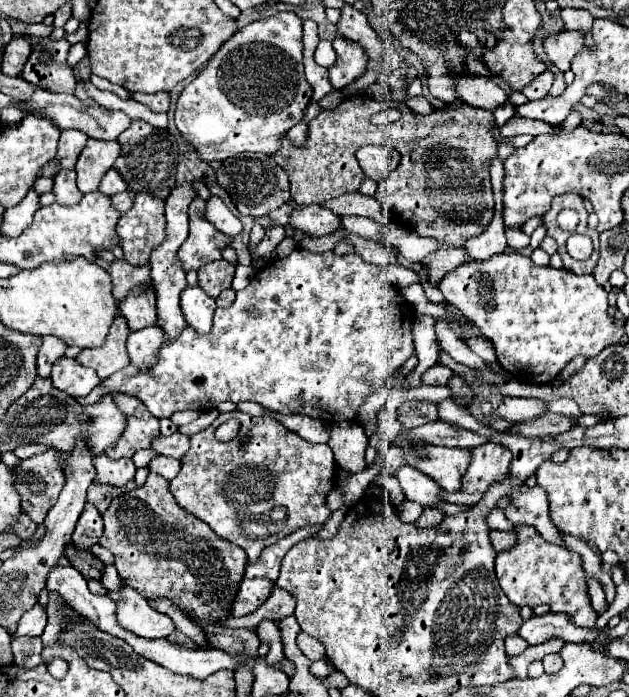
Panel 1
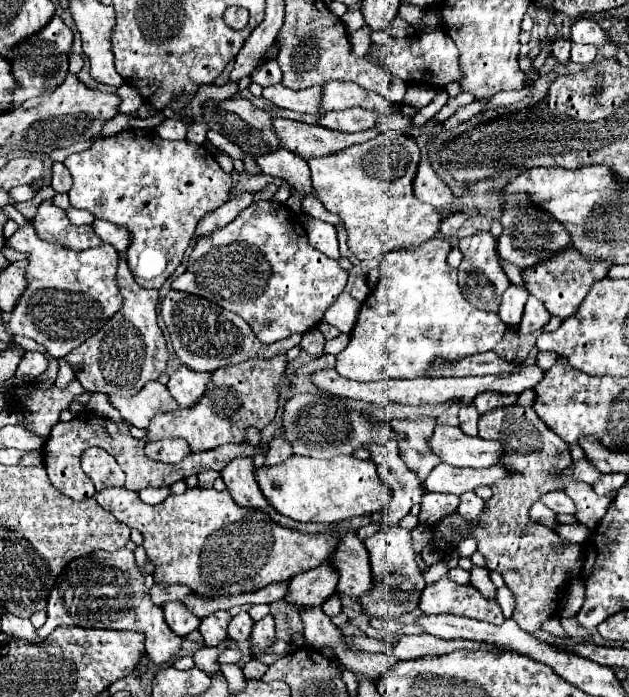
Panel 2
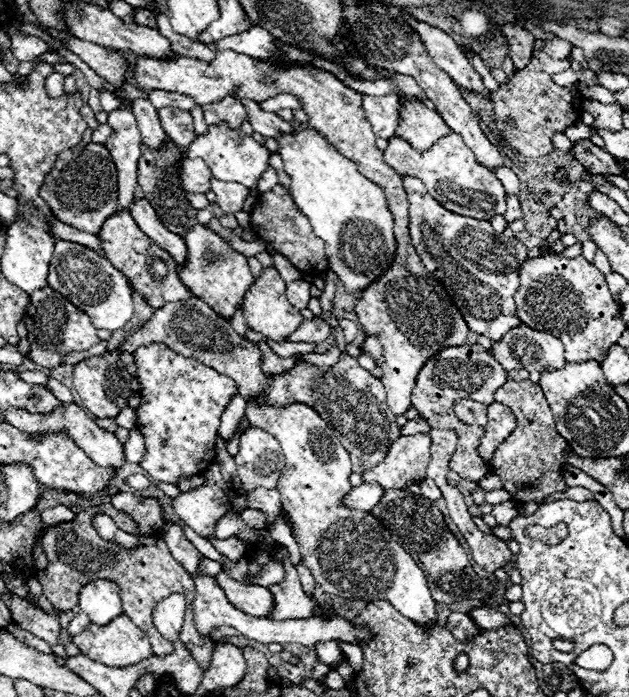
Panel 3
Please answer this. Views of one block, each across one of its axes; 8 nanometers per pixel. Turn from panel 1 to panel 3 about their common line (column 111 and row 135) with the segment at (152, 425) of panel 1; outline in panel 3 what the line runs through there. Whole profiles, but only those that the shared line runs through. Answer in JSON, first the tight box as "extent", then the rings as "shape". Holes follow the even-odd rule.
{"extent":[384,132,506,220],"shape":[[[454,132],[444,136],[444,140],[438,140],[428,152],[416,152],[404,140],[392,136],[388,148],[384,150],[384,160],[388,160],[388,164],[392,164],[400,176],[410,174],[424,180],[430,196],[450,212],[474,216],[478,220],[492,220],[494,216],[502,216],[506,212],[504,186],[490,168],[476,162],[474,152]]]}

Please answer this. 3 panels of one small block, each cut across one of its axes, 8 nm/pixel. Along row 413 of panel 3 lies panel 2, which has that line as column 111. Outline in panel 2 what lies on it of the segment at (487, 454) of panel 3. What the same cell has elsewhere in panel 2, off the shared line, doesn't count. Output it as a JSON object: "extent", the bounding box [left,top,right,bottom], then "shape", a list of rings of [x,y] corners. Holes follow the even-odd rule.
{"extent":[94,488,376,596],"shape":[[[106,488],[106,490],[96,492],[94,498],[98,500],[98,504],[102,508],[112,512],[126,526],[136,528],[144,536],[142,546],[144,546],[150,562],[156,566],[156,572],[154,572],[156,582],[160,582],[164,586],[166,584],[188,584],[192,588],[192,592],[200,594],[200,596],[216,596],[216,594],[230,596],[230,594],[254,592],[254,590],[268,586],[270,582],[290,580],[292,576],[324,562],[334,552],[334,548],[338,546],[338,542],[342,540],[342,536],[346,532],[358,532],[362,526],[376,522],[372,516],[358,516],[358,518],[354,516],[348,522],[344,520],[344,522],[330,524],[332,530],[308,534],[308,532],[280,526],[264,510],[240,508],[240,504],[236,504],[232,500],[232,494],[228,490],[218,492],[214,488],[212,490],[192,488],[180,496],[170,494],[164,502],[160,502],[156,506],[144,504],[136,492],[130,492],[126,488]]]}

